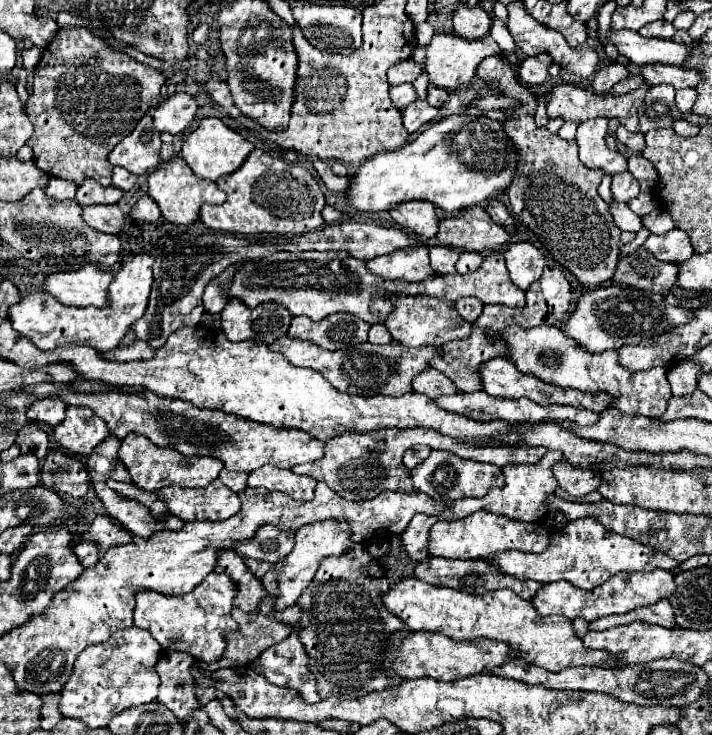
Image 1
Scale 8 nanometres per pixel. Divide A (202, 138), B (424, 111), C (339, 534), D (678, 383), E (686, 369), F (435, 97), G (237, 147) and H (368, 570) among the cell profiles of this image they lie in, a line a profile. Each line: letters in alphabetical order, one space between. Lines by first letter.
A G
B
C
D E
F
H

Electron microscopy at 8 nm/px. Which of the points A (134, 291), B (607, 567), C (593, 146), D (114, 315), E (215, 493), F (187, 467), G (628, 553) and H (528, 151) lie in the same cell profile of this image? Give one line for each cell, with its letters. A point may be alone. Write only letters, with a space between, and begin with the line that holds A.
A D
B G
C
E
F
H

